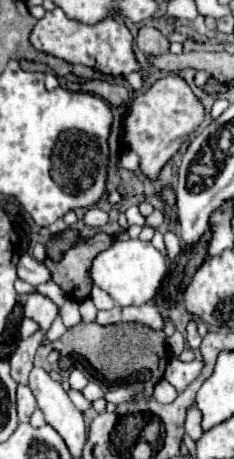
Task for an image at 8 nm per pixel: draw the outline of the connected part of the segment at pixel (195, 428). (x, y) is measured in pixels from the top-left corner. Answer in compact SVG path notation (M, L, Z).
M193 403L189 409L187 409L187 417L185 417L185 433L197 441L197 437L203 435L203 429L201 429L201 411L197 409L197 405Z

